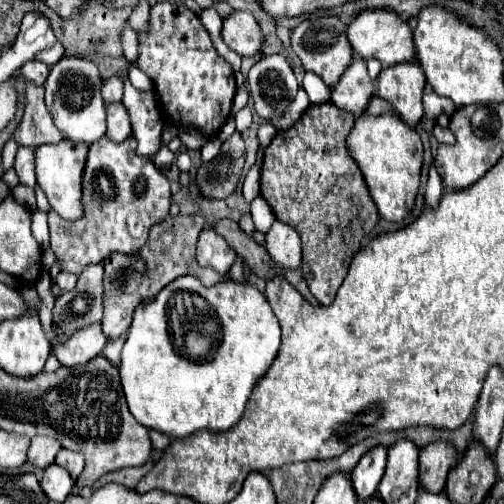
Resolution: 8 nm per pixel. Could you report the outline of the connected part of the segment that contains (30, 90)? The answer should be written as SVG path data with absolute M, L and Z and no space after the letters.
M30 84L26 86L26 108L24 118L18 130L14 132L14 140L22 146L42 146L64 140L64 134L54 126L50 112L44 104L44 86Z

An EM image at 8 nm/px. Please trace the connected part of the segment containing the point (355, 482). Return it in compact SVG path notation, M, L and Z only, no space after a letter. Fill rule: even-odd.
M378 446L362 456L358 466L350 474L352 488L358 496L358 502L366 502L368 498L376 494L384 468L386 468L386 448L384 446Z

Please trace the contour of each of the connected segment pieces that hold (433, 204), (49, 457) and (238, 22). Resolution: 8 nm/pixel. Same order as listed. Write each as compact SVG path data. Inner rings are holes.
M430 168L430 174L428 174L428 184L426 184L426 194L424 194L426 206L428 206L430 210L436 210L436 208L438 208L438 204L440 204L440 198L442 198L440 174L436 172L436 168Z
M34 436L30 450L28 450L28 462L38 466L38 468L48 468L50 464L54 464L58 452L60 452L60 444L54 438L48 436Z
M234 12L224 20L224 42L240 56L256 56L262 50L264 34L250 12Z

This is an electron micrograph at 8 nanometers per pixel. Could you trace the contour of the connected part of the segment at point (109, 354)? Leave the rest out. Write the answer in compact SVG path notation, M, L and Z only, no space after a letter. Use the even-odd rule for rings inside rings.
M126 336L110 340L110 342L106 344L104 352L102 352L102 354L104 354L104 358L108 358L114 366L118 366L118 362L120 362L120 350L122 350L122 346L124 346L124 340L126 340Z

